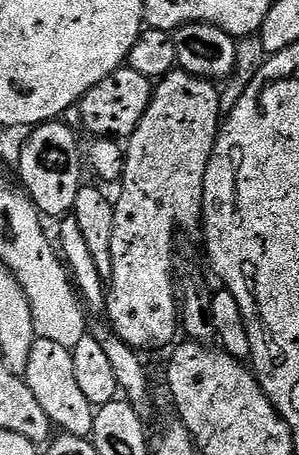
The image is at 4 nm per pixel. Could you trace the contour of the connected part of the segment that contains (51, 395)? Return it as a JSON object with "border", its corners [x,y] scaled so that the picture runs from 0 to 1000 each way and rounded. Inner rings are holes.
{"border":[[[114,741],[77,837],[104,853],[104,862],[117,862],[130,897],[157,905],[164,925],[194,947],[247,954],[268,963],[298,963],[308,956],[318,895],[298,886],[291,870],[278,870],[278,862],[264,855],[264,835],[251,835],[241,769],[211,765],[211,756],[184,756],[184,747]]]}

